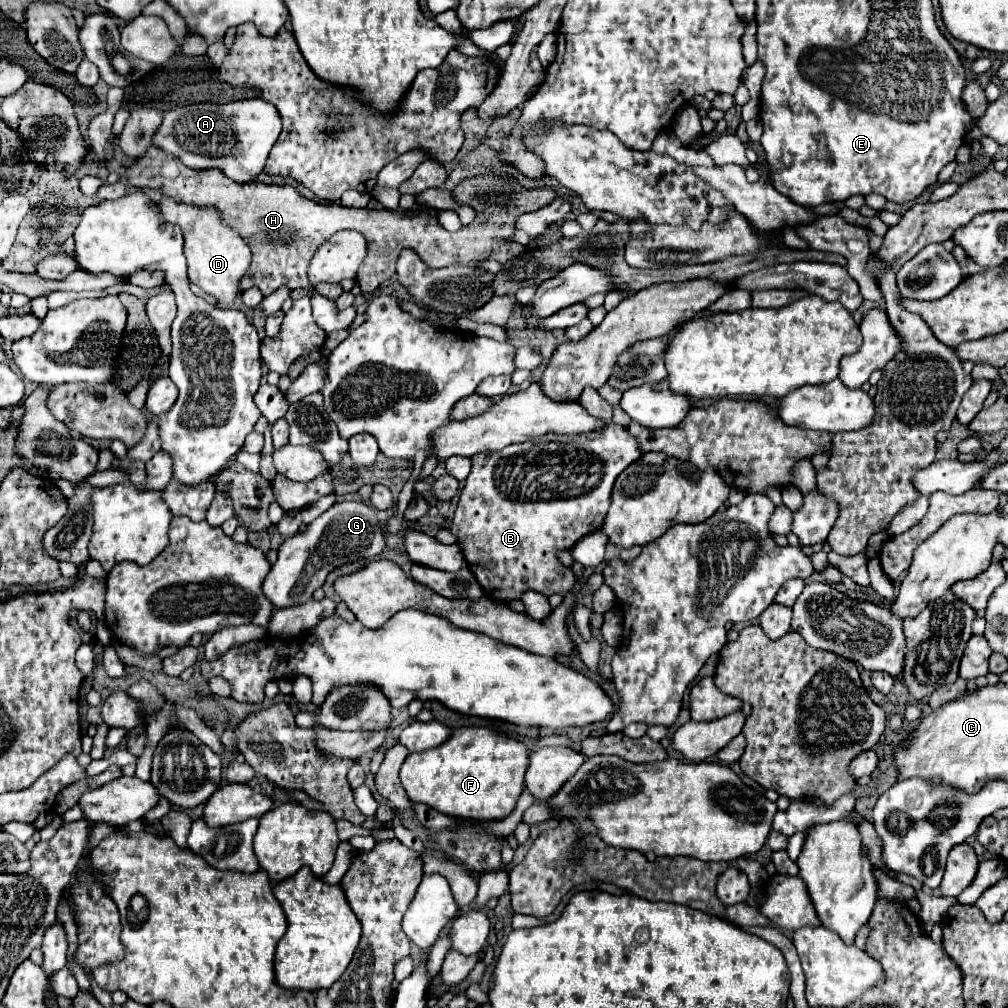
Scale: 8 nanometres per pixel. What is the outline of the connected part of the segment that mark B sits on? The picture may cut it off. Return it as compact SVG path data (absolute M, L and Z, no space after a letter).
M608 424L606 428L602 428L602 432L590 432L590 436L556 436L550 432L550 436L540 436L538 440L530 440L530 442L524 442L524 444L512 444L512 446L506 446L504 450L500 452L484 452L484 454L476 454L472 458L472 472L468 474L466 478L466 484L462 488L462 494L460 494L460 502L458 502L458 508L454 512L454 518L452 518L452 524L450 524L450 532L456 536L456 544L460 546L468 566L478 566L478 568L470 568L472 574L476 576L476 580L480 582L484 594L492 600L498 600L498 602L510 602L510 600L520 600L524 592L528 590L534 590L534 592L540 592L544 594L546 598L552 596L552 594L570 594L574 592L574 586L576 586L576 576L570 568L562 566L560 560L558 560L558 552L560 550L570 550L580 538L588 536L590 532L596 532L602 528L602 520L610 508L610 496L612 496L612 488L614 488L614 480L618 478L618 474L628 468L634 460L638 460L642 454L642 450L638 448L638 440L634 440L634 436L630 432L626 432L626 428L618 426L618 424Z

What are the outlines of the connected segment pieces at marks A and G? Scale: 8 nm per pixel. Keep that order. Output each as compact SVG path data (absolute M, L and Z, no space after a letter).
M262 98L228 104L188 104L164 114L164 122L154 136L154 146L178 156L194 170L222 170L234 182L252 182L264 170L268 154L278 140L282 122L278 110Z
M358 500L336 502L304 530L300 530L280 546L278 560L266 576L262 590L276 608L304 604L312 598L312 592L324 584L326 576L334 568L350 562L370 560L372 556L378 556L384 546L386 532L382 522L378 520L374 506Z

